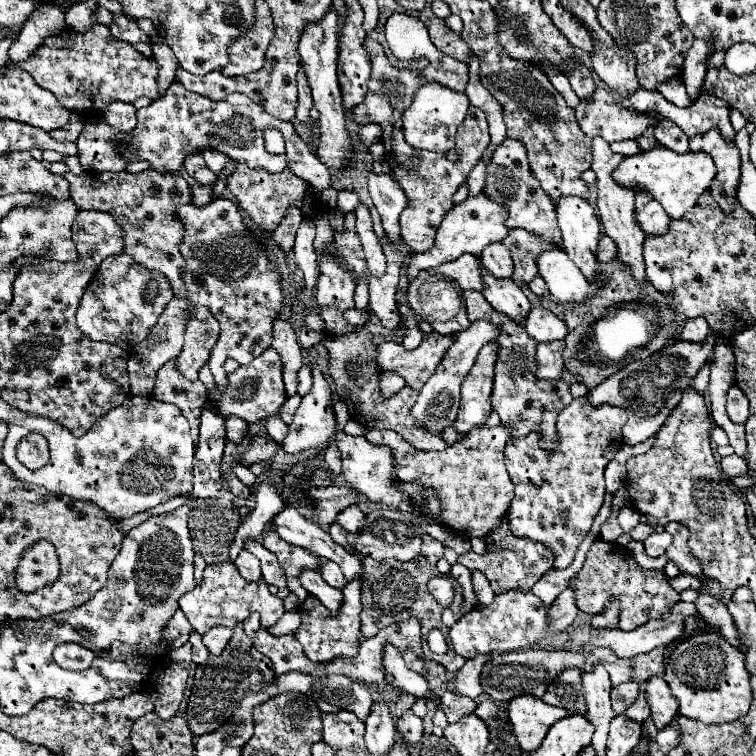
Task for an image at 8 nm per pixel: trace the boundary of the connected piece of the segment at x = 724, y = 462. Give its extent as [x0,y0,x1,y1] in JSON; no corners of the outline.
[721,454,749,478]

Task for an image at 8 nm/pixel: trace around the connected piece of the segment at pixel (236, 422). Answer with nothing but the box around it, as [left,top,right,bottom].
[226,416,249,444]

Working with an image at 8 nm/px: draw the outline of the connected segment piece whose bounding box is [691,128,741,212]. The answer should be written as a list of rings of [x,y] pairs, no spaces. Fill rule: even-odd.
[[[712,128],[705,134],[697,134],[691,138],[691,150],[707,152],[717,166],[715,176],[715,194],[713,198],[723,210],[733,210],[737,204],[737,186],[739,186],[739,166],[741,154],[735,142],[727,142],[719,128]]]

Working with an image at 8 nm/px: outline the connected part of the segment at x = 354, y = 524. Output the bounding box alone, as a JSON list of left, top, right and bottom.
[337,506,365,532]

